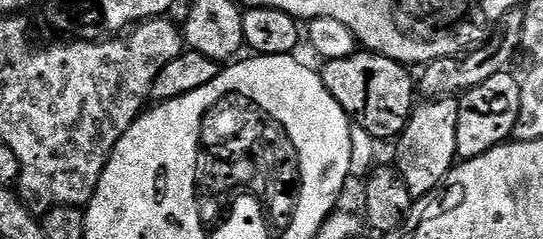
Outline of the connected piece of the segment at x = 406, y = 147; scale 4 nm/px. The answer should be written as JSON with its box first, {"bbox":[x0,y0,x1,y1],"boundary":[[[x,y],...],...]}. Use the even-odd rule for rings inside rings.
{"bbox":[395,96,458,199],"boundary":[[[445,96],[417,105],[412,116],[398,135],[395,169],[399,170],[406,188],[413,199],[424,198],[443,182],[453,166],[457,165],[456,145],[458,144],[458,108],[455,97]]]}

